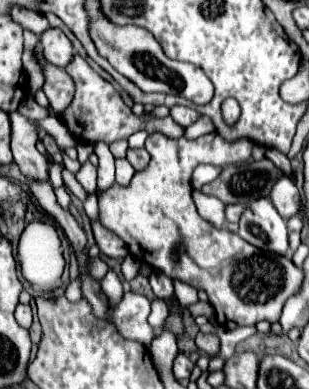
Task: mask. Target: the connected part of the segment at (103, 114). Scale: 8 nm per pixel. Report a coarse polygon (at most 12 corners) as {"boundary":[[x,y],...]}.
{"boundary":[[84,58],[72,104],[58,114],[80,142],[116,142],[138,130],[184,136],[170,116],[134,116]]}

